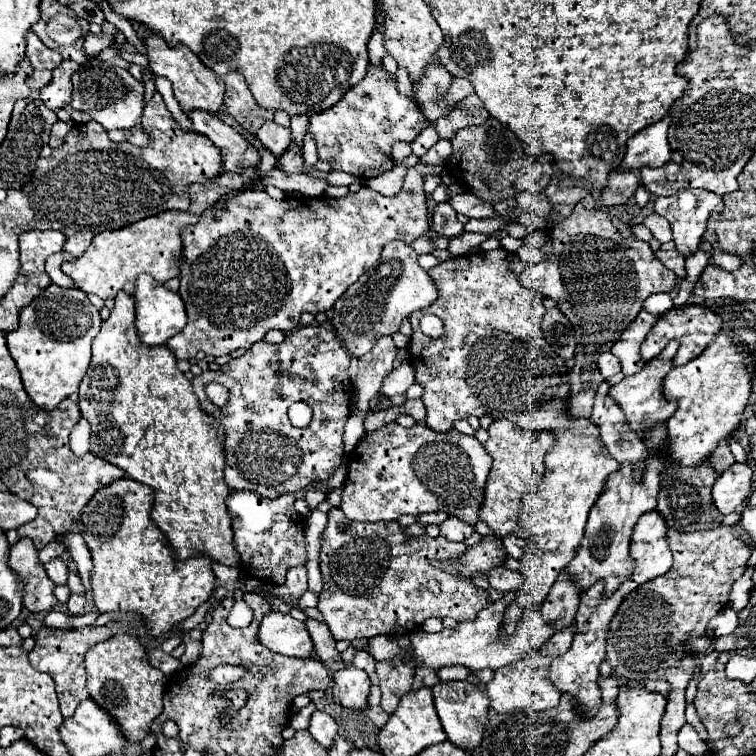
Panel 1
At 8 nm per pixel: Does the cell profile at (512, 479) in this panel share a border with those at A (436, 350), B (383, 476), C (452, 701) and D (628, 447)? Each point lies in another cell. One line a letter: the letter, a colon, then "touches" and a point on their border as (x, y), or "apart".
A: touches (544, 465)
B: touches (486, 480)
C: apart
D: apart

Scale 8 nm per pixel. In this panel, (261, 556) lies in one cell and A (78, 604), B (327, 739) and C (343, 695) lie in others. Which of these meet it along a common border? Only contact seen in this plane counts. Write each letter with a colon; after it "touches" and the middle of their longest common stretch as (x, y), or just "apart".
A: apart
B: apart
C: apart

